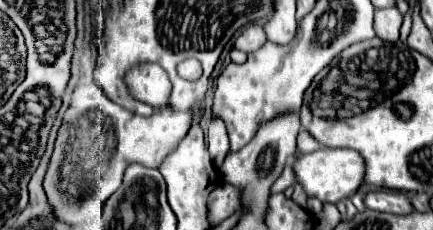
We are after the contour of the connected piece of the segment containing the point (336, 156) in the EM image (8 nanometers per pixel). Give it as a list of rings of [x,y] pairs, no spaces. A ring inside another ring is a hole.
[[[322,147],[314,153],[298,155],[294,161],[294,175],[308,197],[318,197],[324,203],[338,203],[340,199],[346,199],[360,189],[364,177],[364,161],[360,155],[356,155],[356,151]]]

